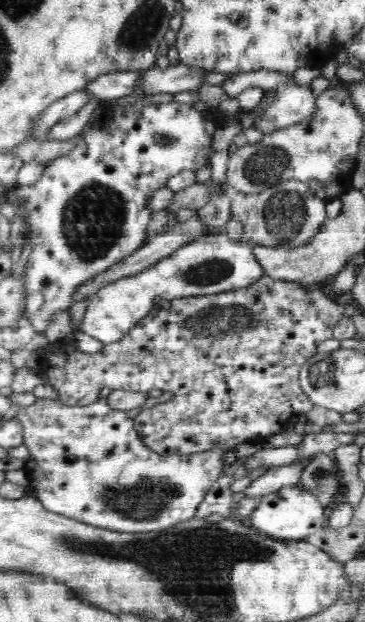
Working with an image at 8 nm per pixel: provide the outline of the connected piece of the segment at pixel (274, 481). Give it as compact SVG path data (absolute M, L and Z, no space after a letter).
M296 461L286 466L271 467L269 471L251 482L251 485L244 490L245 496L264 497L285 486L298 486L306 464L306 461Z

